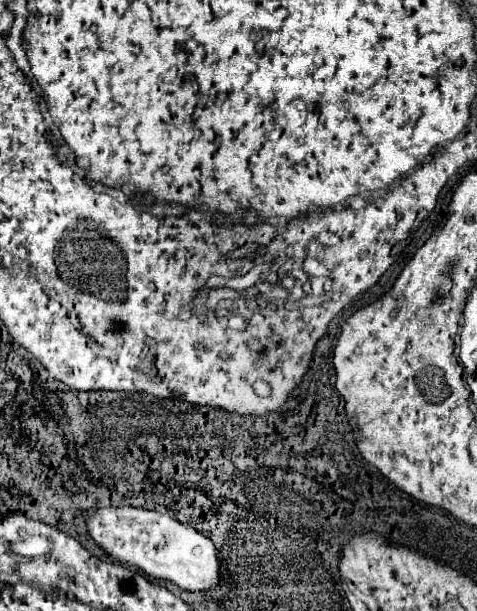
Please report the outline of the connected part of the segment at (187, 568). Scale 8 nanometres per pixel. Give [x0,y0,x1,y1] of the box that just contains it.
[87,507,221,593]

